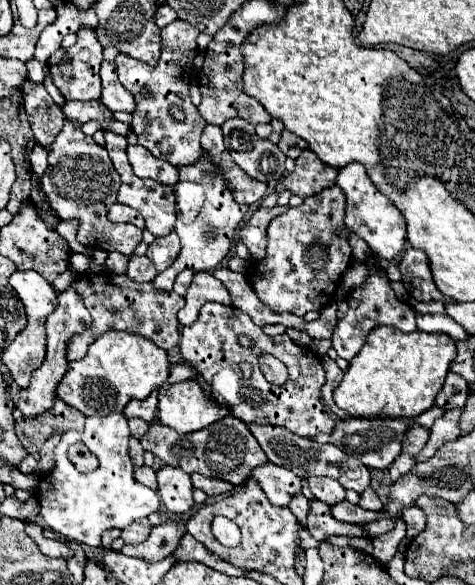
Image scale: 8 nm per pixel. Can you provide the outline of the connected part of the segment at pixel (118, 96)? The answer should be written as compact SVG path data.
M103 60L99 76L101 76L101 82L103 82L101 102L113 112L117 112L117 110L135 112L135 98L131 96L131 92L127 92L123 88L123 84L119 84L119 78L115 76L115 66L111 62Z

